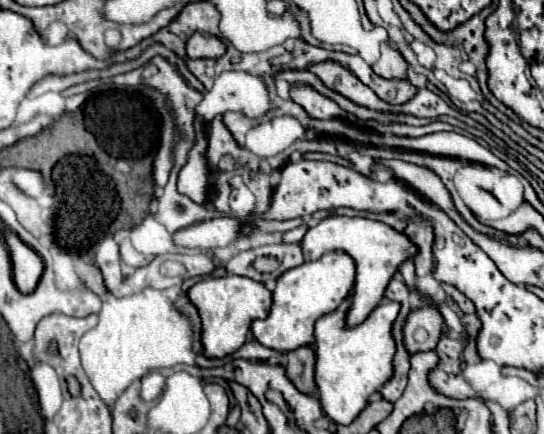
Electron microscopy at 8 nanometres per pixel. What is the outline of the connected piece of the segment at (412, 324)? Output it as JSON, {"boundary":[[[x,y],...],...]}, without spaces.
{"boundary":[[[433,306],[413,310],[403,324],[403,344],[409,354],[435,350],[443,328],[443,316]]]}

